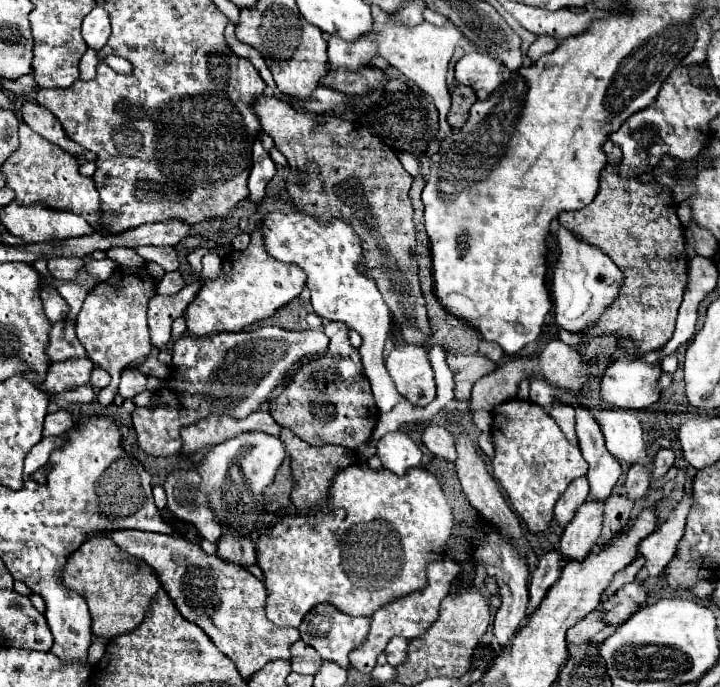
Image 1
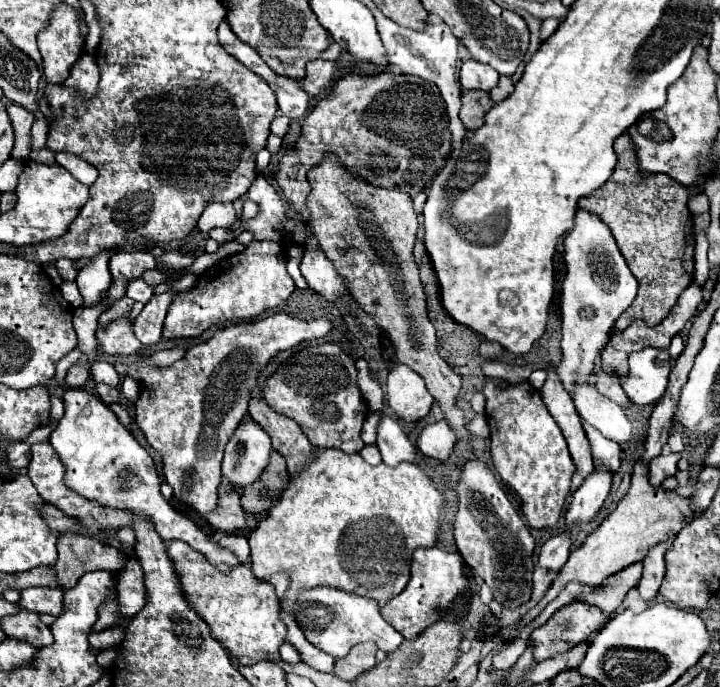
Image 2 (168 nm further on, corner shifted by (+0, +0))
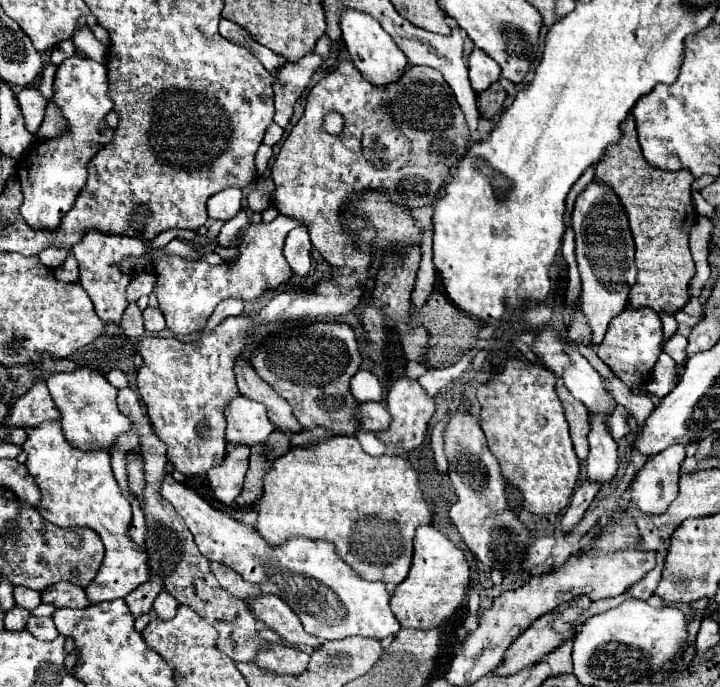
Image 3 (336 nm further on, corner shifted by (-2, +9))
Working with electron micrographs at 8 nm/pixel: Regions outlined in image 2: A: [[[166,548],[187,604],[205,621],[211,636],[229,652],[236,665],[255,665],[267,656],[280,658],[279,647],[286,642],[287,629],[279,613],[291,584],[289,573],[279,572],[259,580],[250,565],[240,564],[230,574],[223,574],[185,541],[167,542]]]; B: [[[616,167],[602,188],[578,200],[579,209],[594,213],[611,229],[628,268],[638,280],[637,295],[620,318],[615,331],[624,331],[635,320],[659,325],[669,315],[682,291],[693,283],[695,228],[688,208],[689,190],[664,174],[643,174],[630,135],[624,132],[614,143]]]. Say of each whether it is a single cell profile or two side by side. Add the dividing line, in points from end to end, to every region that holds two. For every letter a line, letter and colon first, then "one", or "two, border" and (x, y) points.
A: two, border (265, 579), (273, 587), (277, 598), (281, 601)
B: one

